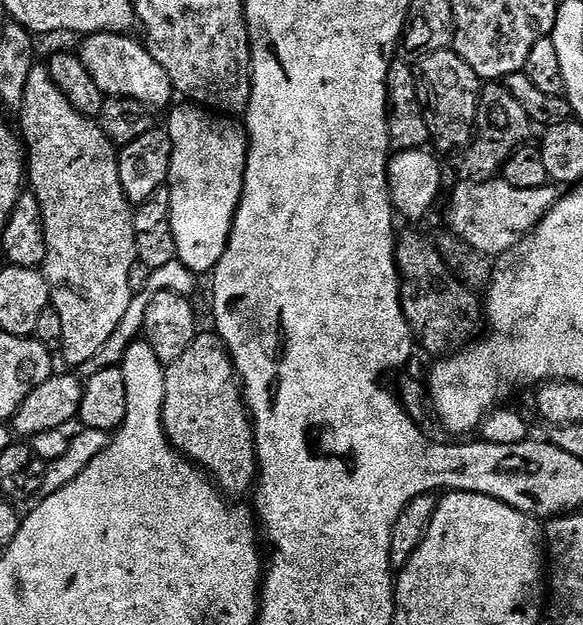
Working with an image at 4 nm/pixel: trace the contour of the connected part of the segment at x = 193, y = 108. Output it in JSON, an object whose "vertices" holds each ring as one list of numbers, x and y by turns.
{"vertices":[[184,101,181,104,181,107,173,106,167,112,169,115,166,130,172,142,172,160,166,184,170,189,170,217,176,242,176,258,182,265,186,265,186,269,190,269,198,277,204,277,216,270,218,261,222,261,222,253,226,253,232,222,244,192,244,178,248,164,248,136,245,128,241,124,240,127,236,124,235,118,191,101]]}

